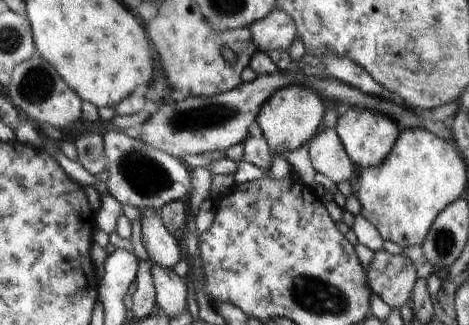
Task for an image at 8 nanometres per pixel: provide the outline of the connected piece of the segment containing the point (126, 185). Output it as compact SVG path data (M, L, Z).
M108 131L103 136L107 160L108 180L105 182L109 194L120 204L137 209L151 208L158 212L178 195L184 199L191 191L190 168L179 158L158 150L143 140L128 137L121 131Z

